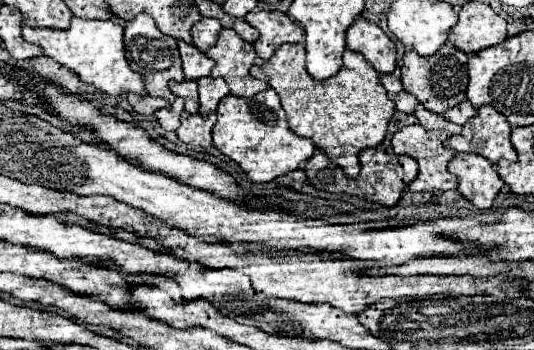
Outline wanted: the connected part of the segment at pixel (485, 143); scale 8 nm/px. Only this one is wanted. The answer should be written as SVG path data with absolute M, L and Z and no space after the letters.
M483 105L475 117L471 117L461 135L449 137L449 147L457 153L477 153L497 163L501 157L517 161L517 153L509 141L511 125L505 115L495 111L491 105Z

